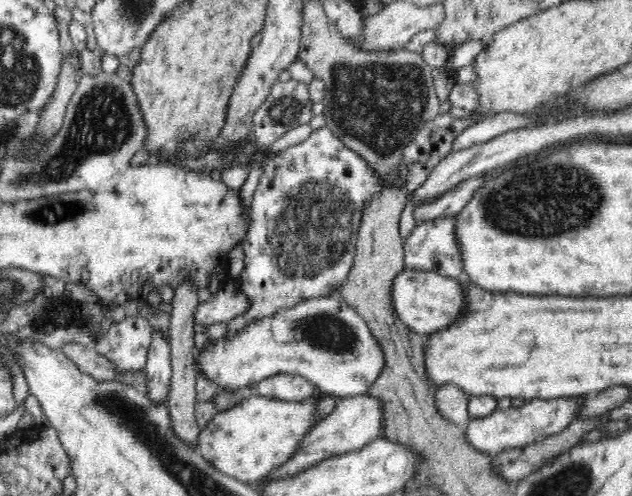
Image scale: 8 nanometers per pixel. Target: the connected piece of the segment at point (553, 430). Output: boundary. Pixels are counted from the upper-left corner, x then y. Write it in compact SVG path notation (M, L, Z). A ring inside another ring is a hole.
M582 397L549 398L542 400L535 398L526 400L521 407L509 406L505 409L497 408L491 415L483 418L472 418L464 425L467 441L473 448L484 454L497 454L505 448L524 446L542 440L549 434L558 434L565 429L579 413Z

